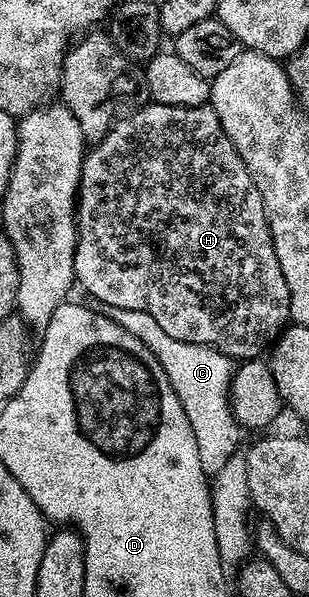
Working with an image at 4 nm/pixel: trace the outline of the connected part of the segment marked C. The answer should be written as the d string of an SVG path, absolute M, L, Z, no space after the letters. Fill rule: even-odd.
M124 309L121 310L120 320L128 332L136 335L136 339L145 343L158 357L168 375L168 383L172 383L172 391L176 391L176 399L180 399L180 407L184 407L184 415L188 415L188 423L192 423L196 451L200 451L200 467L204 467L207 475L217 473L229 457L239 452L240 426L230 409L230 381L234 378L235 362L207 345L172 339L172 335L163 331L148 311Z

